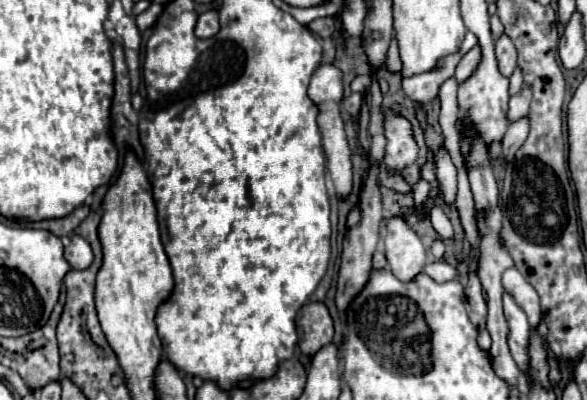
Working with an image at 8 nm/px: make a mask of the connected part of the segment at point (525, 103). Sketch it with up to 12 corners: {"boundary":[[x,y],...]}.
{"boundary":[[523,89],[509,99],[509,123],[529,113],[531,89]]}

